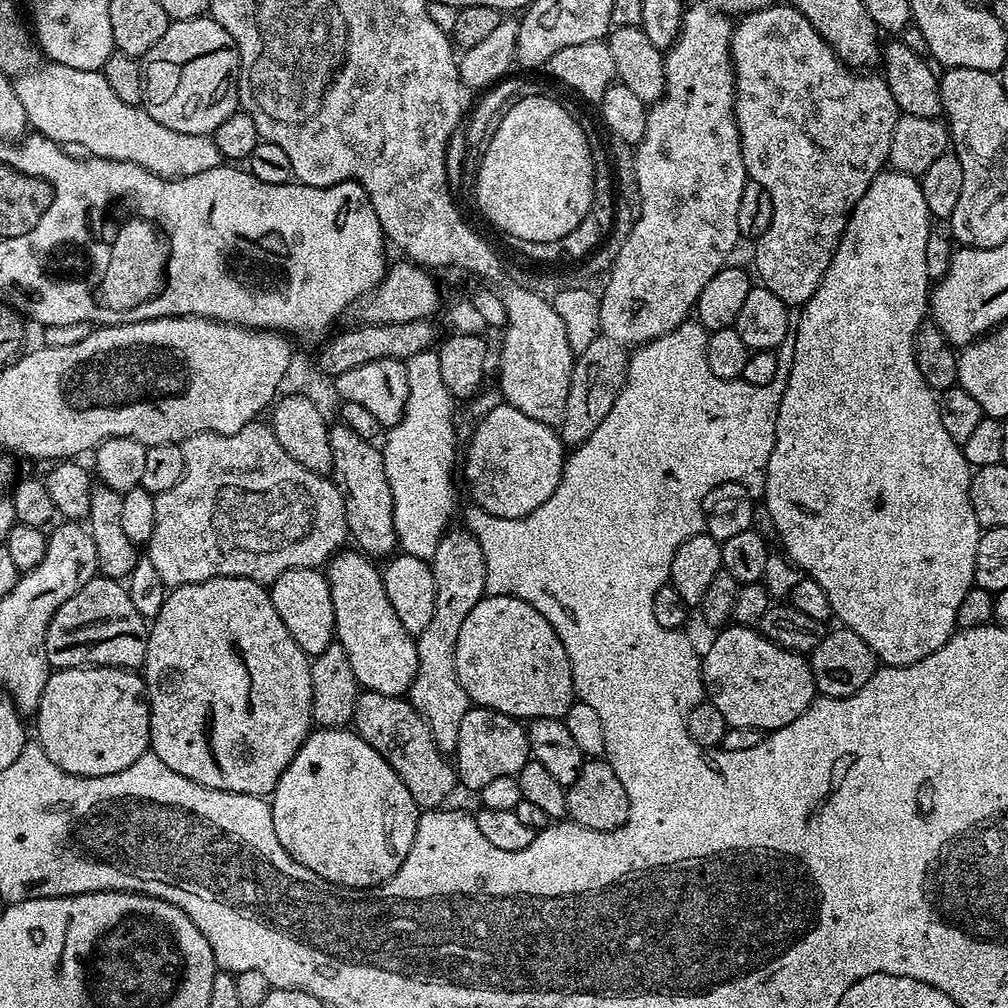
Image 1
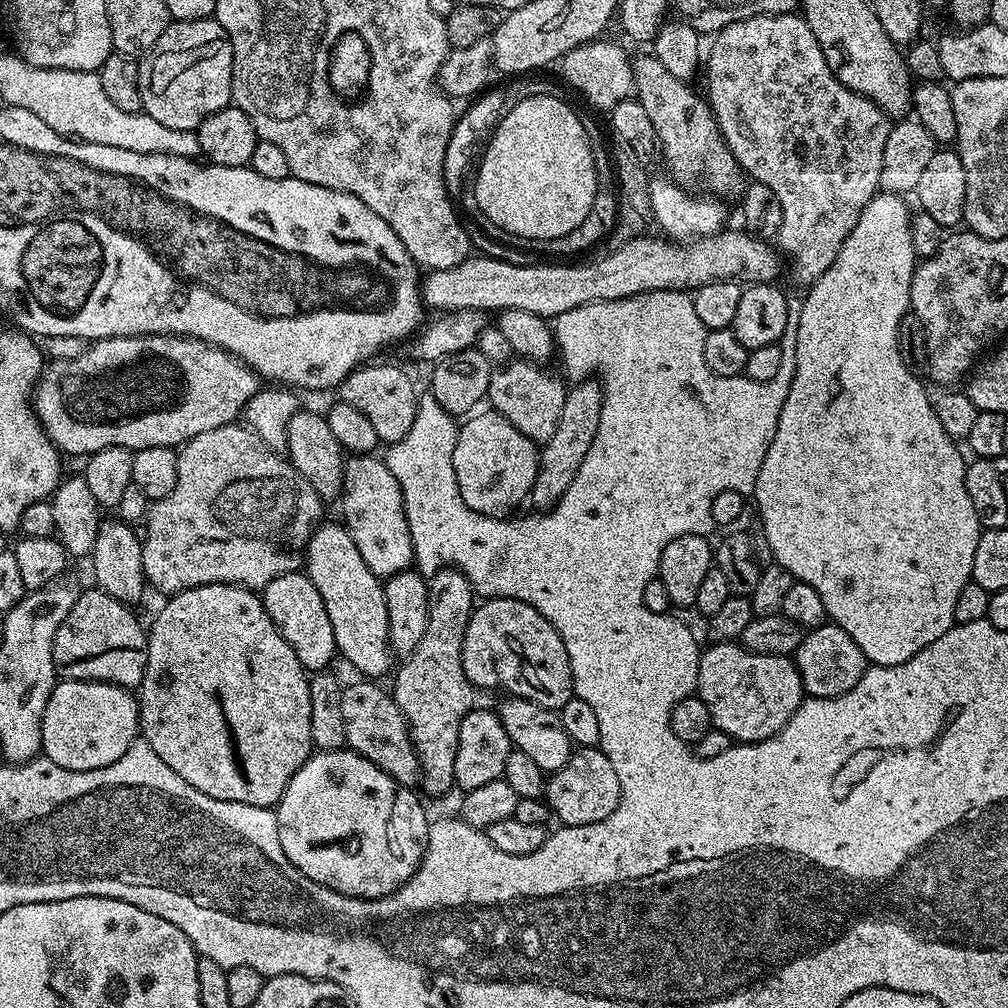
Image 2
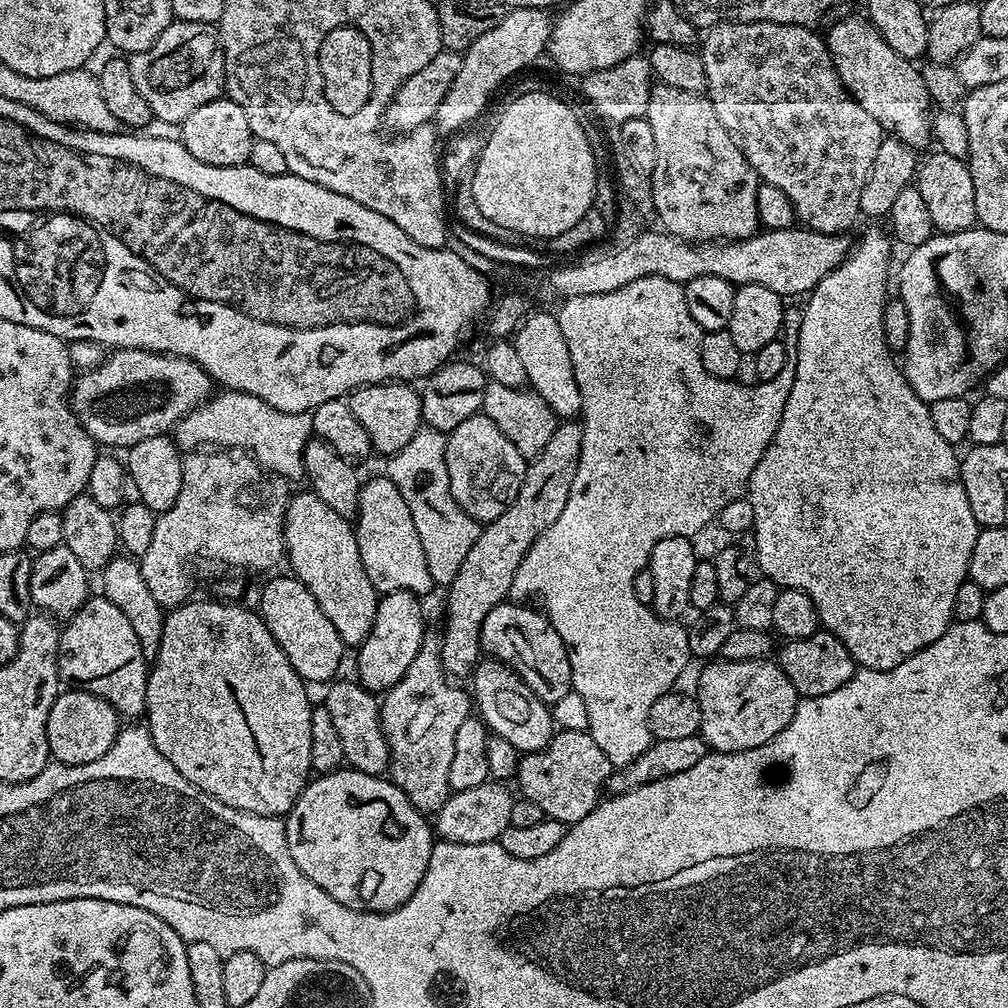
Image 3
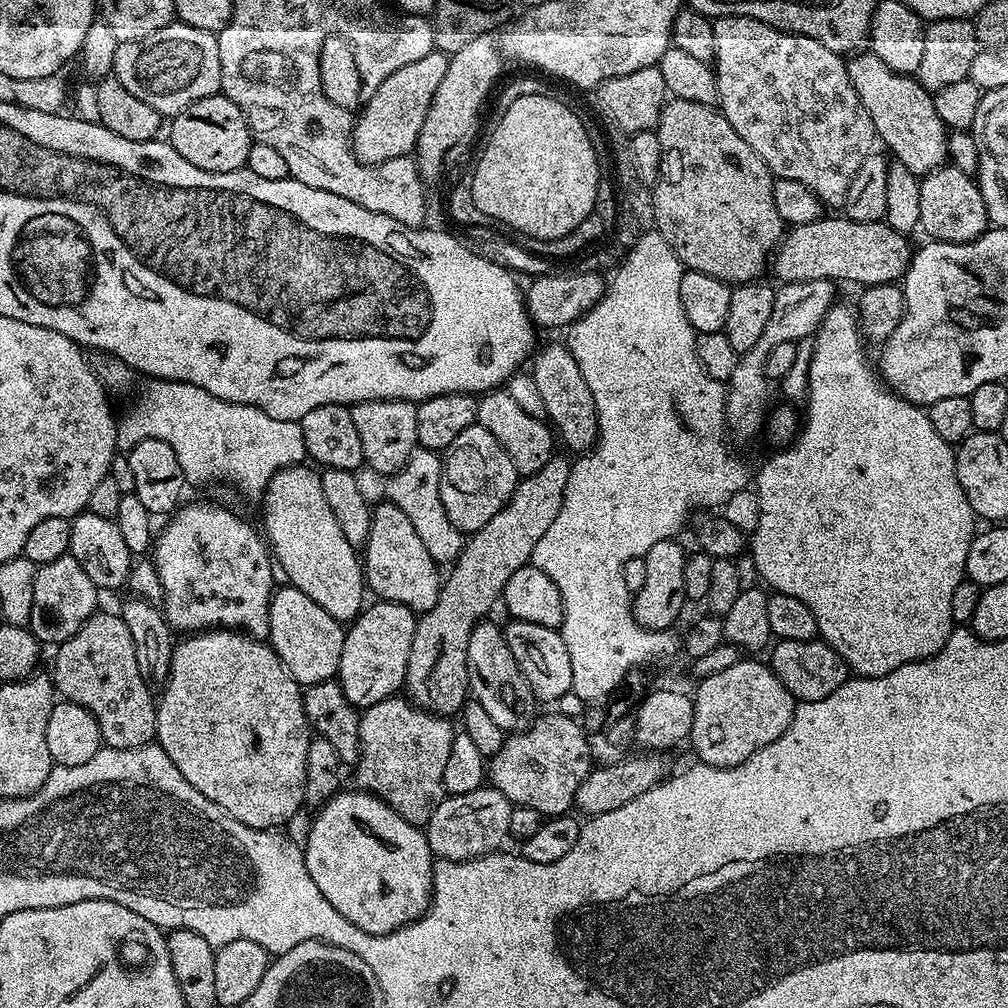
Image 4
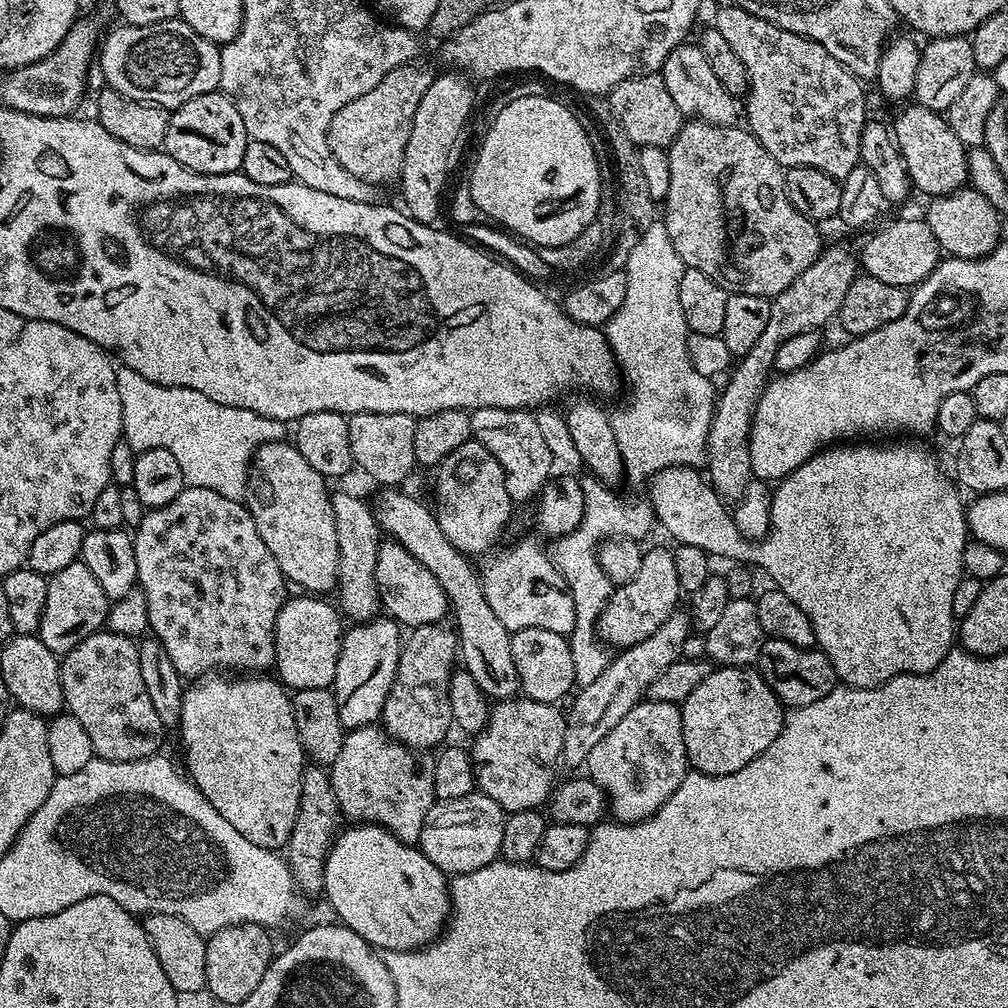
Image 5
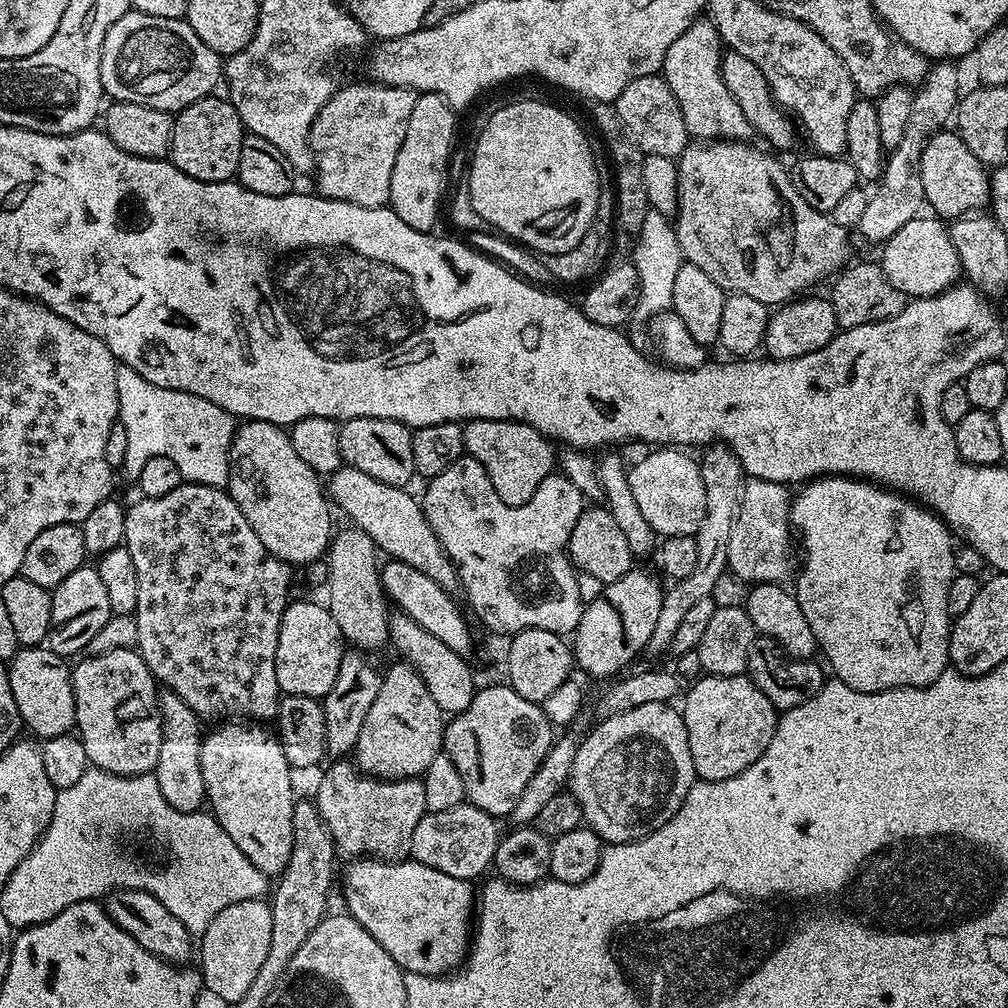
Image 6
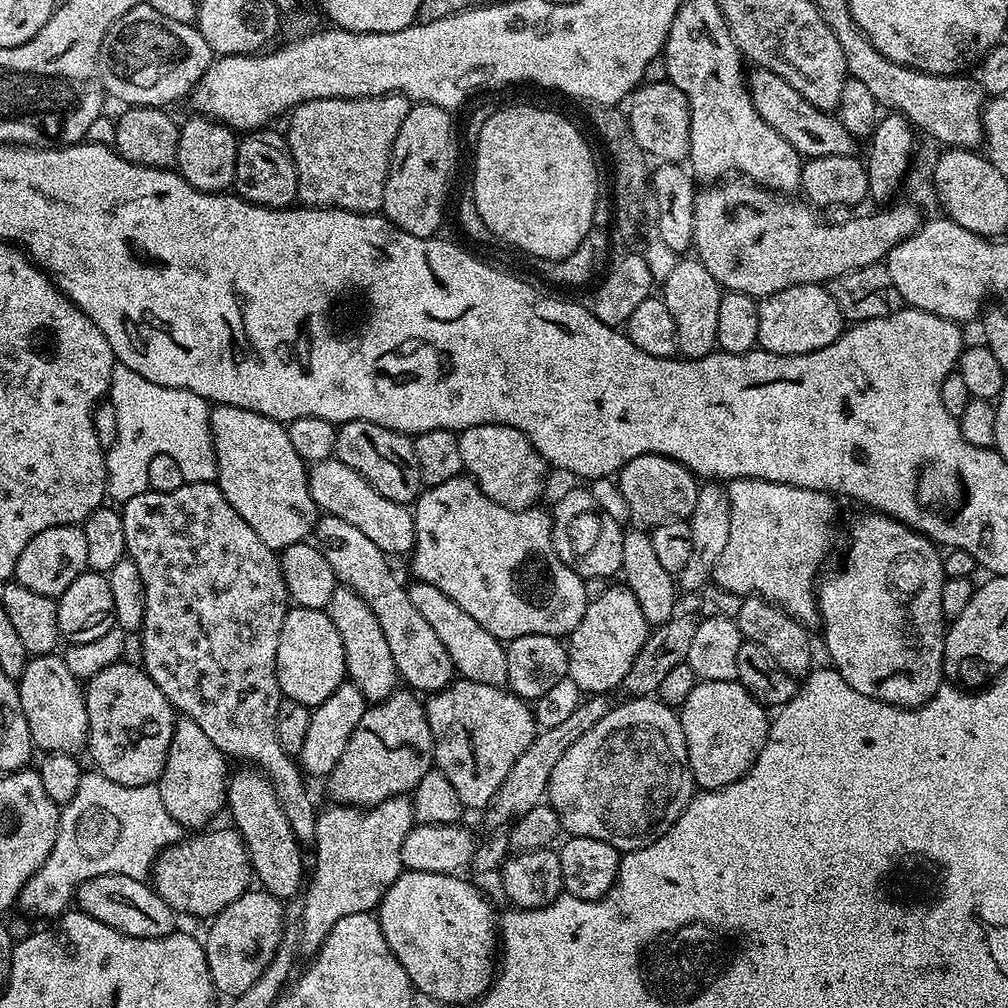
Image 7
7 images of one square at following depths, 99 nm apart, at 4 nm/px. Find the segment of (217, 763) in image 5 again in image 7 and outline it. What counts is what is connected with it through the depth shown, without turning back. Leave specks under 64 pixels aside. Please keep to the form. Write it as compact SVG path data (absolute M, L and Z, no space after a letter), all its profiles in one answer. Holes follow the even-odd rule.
M244 766L241 772L233 771L228 782L227 815L232 815L234 825L248 848L248 860L252 863L259 887L282 902L289 902L301 895L306 884L302 845L297 840L290 822L274 792L274 786L263 772L252 766Z

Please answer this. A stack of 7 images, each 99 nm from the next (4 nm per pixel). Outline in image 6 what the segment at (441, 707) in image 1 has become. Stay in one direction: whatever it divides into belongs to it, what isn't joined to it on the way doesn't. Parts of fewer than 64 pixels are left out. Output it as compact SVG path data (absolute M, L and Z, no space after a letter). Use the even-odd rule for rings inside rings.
M344 758L330 764L323 769L324 777L316 784L314 803L330 830L337 853L347 858L375 854L389 862L407 857L414 826L418 826L426 811L423 779L382 780L365 776L355 763Z

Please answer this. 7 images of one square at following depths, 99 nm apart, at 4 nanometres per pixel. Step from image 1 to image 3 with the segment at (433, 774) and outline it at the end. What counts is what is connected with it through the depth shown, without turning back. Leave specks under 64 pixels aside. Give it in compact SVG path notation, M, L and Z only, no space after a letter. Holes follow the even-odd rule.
M355 679L339 680L327 685L328 693L322 700L322 707L330 714L334 730L338 730L338 738L342 738L342 750L347 767L357 768L362 774L384 776L390 768L390 753L388 740L380 725L381 701L377 693L369 692Z

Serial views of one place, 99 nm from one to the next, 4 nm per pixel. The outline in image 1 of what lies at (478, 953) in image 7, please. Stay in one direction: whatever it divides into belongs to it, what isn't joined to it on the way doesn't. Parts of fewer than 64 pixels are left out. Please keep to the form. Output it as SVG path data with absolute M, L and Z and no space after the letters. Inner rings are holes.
M317 727L309 732L308 737L302 742L298 754L294 754L290 766L286 766L282 778L278 778L278 786L271 794L270 803L274 834L278 834L278 842L282 842L282 850L286 850L286 854L290 854L290 858L294 858L294 862L306 866L306 870L314 870L314 874L318 874L318 878L326 878L326 882L341 884L344 888L377 888L379 884L393 876L398 870L398 866L402 866L402 862L406 862L406 854L410 854L410 846L414 846L416 823L421 814L421 809L417 808L414 798L410 798L410 790L406 790L402 778L398 778L398 774L390 766L390 762L386 762L386 758L382 758L382 754L378 754L378 750L374 750L374 746L370 746L370 742L366 742L355 730L349 730L347 727Z

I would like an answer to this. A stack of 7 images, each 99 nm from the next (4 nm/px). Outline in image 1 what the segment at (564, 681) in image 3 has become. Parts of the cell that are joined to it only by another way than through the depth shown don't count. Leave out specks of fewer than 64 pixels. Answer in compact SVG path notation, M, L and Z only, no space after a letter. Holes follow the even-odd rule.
M489 596L466 614L466 622L462 622L462 630L458 630L458 646L454 650L454 666L458 674L458 682L462 690L466 690L469 701L481 708L492 708L507 716L514 716L524 722L541 720L542 718L561 719L570 710L577 699L576 687L572 681L570 658L558 638L558 634L526 602L516 596Z

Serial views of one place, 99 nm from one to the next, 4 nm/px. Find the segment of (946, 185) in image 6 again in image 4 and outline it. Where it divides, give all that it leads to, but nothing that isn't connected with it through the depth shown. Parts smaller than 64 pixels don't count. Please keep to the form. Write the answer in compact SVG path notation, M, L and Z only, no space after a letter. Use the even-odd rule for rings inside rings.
M870 50L861 51L853 55L847 61L850 82L862 102L866 106L866 114L870 114L870 122L874 122L874 130L881 145L885 144L893 152L895 163L906 166L915 176L925 177L928 173L943 168L948 160L948 133L949 129L945 127L942 118L938 116L933 102L933 93L920 85L915 75L895 72L882 62Z

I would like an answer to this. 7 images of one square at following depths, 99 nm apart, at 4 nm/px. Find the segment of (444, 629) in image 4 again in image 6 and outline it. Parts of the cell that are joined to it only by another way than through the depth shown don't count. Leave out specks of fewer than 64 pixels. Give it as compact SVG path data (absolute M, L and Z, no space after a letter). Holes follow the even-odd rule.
M395 663L389 666L388 673L381 675L378 698L366 710L366 722L362 722L354 749L354 763L365 776L410 780L423 777L426 766L441 755L446 713L434 702L426 682L422 682L411 664Z

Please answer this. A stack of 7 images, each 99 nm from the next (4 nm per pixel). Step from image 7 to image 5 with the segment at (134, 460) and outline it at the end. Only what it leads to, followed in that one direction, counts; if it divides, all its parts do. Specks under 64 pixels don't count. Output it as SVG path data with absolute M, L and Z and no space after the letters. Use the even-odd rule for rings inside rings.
M123 366L117 367L116 381L122 398L122 439L138 454L155 448L170 450L178 458L189 488L214 490L222 498L243 501L248 491L248 464L254 453L271 440L285 439L281 421L254 414L254 410L222 406L198 390L155 384Z

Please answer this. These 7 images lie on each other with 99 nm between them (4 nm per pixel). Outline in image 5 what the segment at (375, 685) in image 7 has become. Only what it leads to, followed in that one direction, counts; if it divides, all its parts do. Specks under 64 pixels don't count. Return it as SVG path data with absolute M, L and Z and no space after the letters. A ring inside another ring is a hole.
M352 492L331 493L334 510L334 530L338 542L338 574L336 583L340 592L338 608L349 621L375 620L381 611L378 594L378 578L374 578L374 566L378 566L378 550L382 543L380 523L372 513L371 503Z

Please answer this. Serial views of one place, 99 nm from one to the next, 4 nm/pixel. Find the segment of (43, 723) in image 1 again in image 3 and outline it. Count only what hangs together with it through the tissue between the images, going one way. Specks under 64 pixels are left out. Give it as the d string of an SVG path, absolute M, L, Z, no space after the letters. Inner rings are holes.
M61 691L56 697L54 706L50 706L50 714L46 722L51 759L61 764L94 762L94 758L102 758L102 754L110 750L121 727L121 717L112 709L110 702L95 696L92 692Z

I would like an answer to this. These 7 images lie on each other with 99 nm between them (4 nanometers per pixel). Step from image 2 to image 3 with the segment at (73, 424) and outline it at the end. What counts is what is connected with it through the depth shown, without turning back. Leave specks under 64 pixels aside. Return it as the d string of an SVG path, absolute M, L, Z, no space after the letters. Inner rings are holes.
M117 348L105 355L104 361L97 368L81 371L75 377L70 403L77 424L89 432L97 445L109 444L112 448L127 450L145 438L171 433L187 412L193 412L213 392L214 381L193 360L184 356L168 356L165 352L147 352L141 348Z

